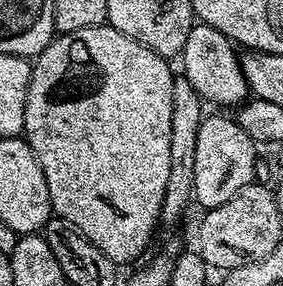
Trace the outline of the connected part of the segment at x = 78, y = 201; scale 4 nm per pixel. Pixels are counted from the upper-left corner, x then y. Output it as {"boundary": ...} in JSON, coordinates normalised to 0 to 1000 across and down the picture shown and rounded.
{"boundary":[[[364,87],[357,94],[329,94],[325,101],[269,101],[269,115],[240,115],[237,122],[208,119],[180,136],[163,168],[141,182],[117,210],[106,241],[106,294],[99,297],[99,325],[92,329],[92,364],[85,367],[85,437],[78,441],[85,483],[120,528],[120,542],[141,563],[141,591],[155,591],[155,633],[170,633],[170,675],[177,678],[177,720],[187,748],[208,766],[240,773],[272,808],[297,815],[297,829],[311,829],[311,843],[325,843],[325,857],[339,857],[339,871],[353,871],[410,923],[442,927],[470,906],[488,906],[502,892],[502,874],[530,850],[530,832],[544,822],[544,790],[562,790],[572,759],[572,706],[580,703],[580,661],[594,661],[594,507],[601,503],[601,469],[608,465],[608,297],[622,273],[618,252],[601,252],[601,234],[576,196],[558,192],[537,171],[523,171],[505,150],[484,150],[466,129],[452,129],[438,115],[424,115],[406,94]]]}

